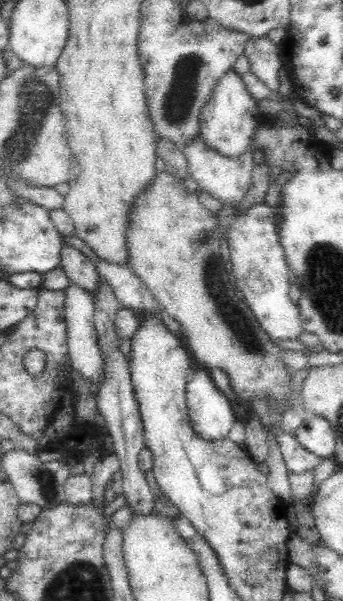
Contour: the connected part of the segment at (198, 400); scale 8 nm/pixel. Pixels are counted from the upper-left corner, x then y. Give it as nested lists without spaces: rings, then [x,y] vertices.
[[[195,367],[186,387],[191,427],[204,440],[223,440],[236,421],[231,402],[216,387],[205,367]]]

